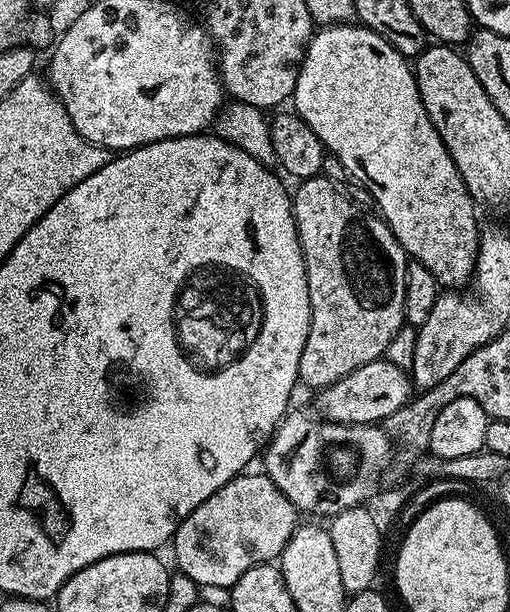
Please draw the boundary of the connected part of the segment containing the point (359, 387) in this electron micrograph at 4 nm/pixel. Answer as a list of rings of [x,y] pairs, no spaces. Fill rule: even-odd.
[[[389,358],[375,362],[367,362],[367,366],[359,366],[359,370],[351,370],[339,382],[320,389],[316,393],[317,404],[321,407],[320,415],[326,420],[334,420],[336,424],[376,424],[380,425],[395,410],[399,410],[411,399],[411,376]]]

